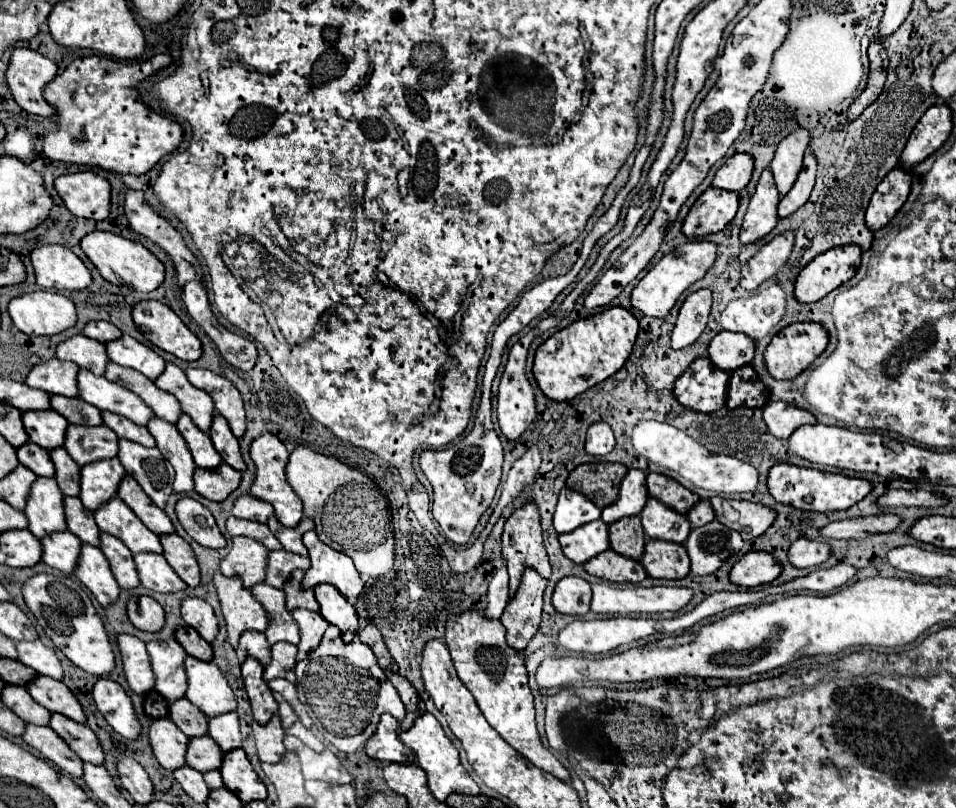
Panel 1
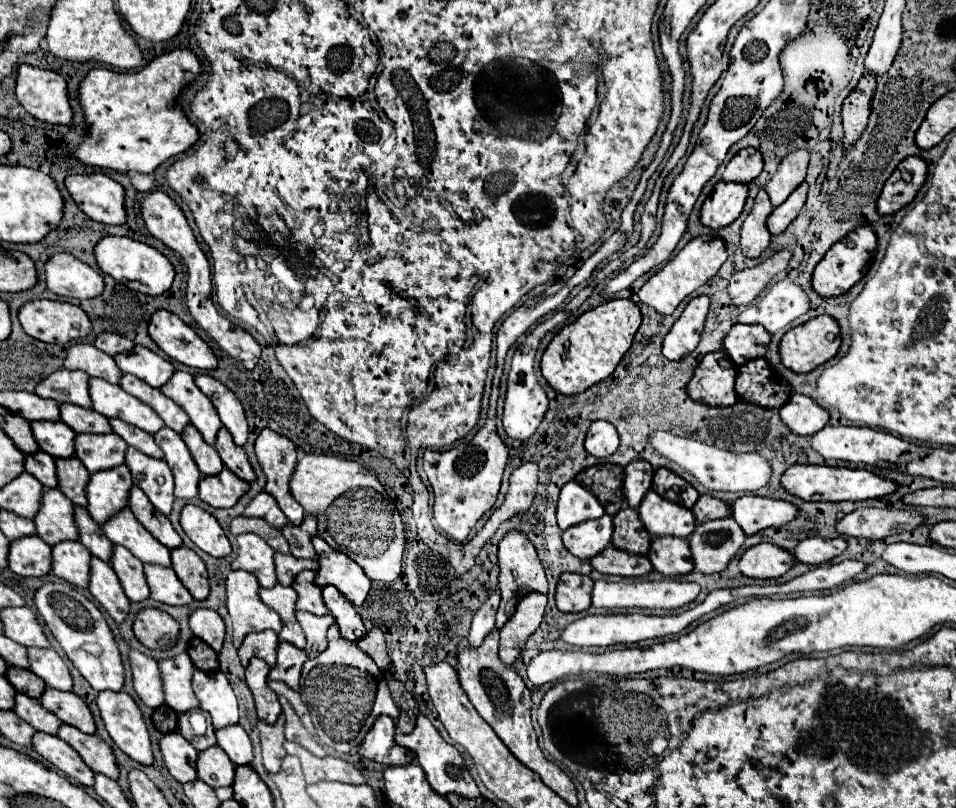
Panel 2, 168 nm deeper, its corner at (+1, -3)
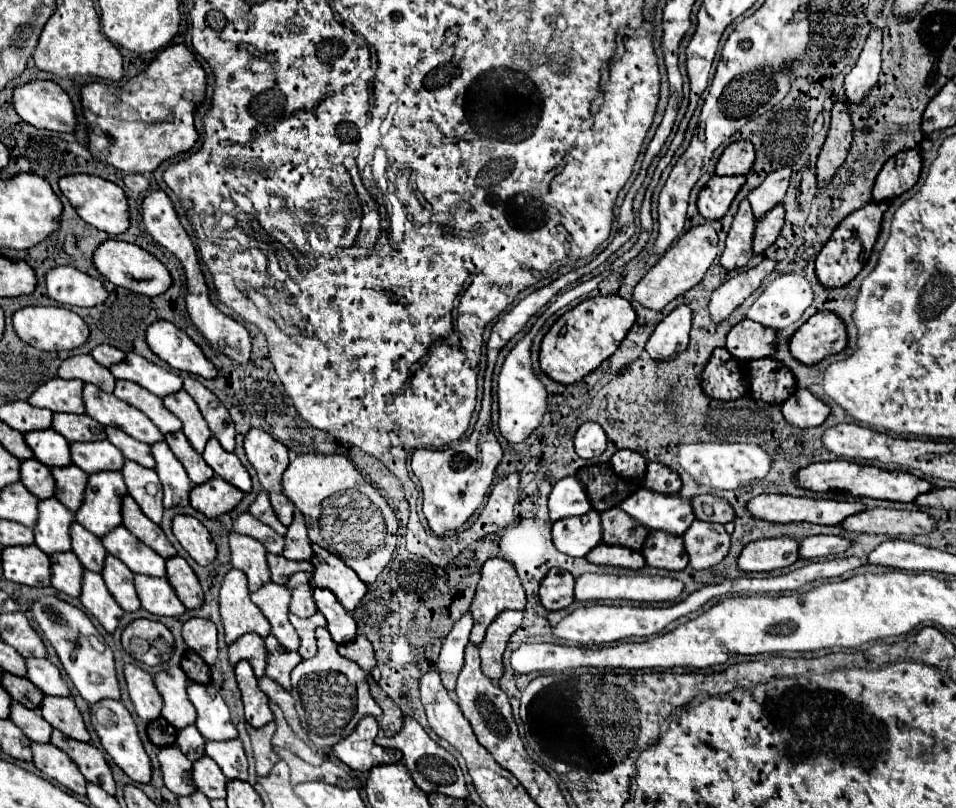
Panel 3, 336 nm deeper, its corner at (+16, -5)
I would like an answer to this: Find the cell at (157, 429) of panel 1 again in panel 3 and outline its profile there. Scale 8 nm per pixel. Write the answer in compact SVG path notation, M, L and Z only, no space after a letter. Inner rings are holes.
M164 440L152 444L150 448L156 460L156 472L164 488L164 508L188 506L188 492L192 490L192 482L184 466L180 466L178 458L172 454Z

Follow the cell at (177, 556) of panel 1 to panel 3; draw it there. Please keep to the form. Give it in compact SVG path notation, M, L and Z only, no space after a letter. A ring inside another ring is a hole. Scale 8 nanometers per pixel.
M174 556L174 558L166 560L166 580L170 582L170 586L174 588L174 592L180 598L180 602L188 610L202 606L204 596L202 596L202 588L198 584L198 578L182 556Z

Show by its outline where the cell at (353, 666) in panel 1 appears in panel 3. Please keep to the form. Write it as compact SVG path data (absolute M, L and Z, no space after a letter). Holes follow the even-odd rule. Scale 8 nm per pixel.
M326 628L316 630L316 640L318 654L310 660L302 660L292 670L290 694L300 694L300 704L306 714L304 728L308 732L310 742L322 750L330 750L336 742L344 740L364 716L374 714L376 718L380 718L382 710L370 696L366 672L356 662L338 654L336 642Z

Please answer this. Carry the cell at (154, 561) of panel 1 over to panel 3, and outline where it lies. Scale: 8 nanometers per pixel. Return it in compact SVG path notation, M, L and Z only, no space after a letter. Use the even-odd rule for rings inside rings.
M136 574L134 586L136 586L136 592L138 592L142 606L150 614L178 616L186 610L166 578L148 578L144 574Z

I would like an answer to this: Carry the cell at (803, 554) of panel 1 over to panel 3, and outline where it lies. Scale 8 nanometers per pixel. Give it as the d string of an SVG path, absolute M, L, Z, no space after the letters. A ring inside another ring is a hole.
M808 536L800 542L800 558L824 558L832 554L840 554L850 546L850 542L842 536Z

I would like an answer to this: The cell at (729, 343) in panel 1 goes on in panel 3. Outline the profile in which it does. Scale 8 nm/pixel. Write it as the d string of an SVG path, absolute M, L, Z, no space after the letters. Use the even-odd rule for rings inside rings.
M752 320L738 322L726 336L726 350L738 362L750 362L758 358L768 358L774 354L776 330L760 326Z

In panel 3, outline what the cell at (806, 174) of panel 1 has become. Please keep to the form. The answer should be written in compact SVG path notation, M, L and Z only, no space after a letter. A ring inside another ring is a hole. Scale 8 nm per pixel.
M774 206L774 210L770 210L764 218L760 218L756 222L754 228L754 254L764 252L770 244L776 242L780 230L784 226L784 206Z

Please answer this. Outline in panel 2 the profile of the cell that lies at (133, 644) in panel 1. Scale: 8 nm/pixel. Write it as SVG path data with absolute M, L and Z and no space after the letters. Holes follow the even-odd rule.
M131 650L131 670L133 670L133 686L137 696L143 700L149 708L159 708L165 702L163 696L163 684L159 666L151 656L145 656L137 650Z

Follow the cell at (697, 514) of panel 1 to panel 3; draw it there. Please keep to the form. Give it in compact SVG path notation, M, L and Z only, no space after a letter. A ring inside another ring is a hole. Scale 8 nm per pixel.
M694 496L692 498L692 510L694 510L694 516L698 520L704 520L704 522L718 522L718 524L726 524L734 518L734 510L732 506L722 500L722 498L716 498L716 496Z

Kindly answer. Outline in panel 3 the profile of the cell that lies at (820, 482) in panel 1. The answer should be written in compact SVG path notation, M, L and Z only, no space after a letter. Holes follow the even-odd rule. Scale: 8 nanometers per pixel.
M846 460L836 462L820 462L820 464L808 464L806 468L800 468L796 472L796 486L820 492L820 490L846 490L852 496L868 496L868 498L882 498L882 500L898 500L898 502L912 502L918 494L928 492L932 486L916 478L908 472L886 472L876 466L860 466Z

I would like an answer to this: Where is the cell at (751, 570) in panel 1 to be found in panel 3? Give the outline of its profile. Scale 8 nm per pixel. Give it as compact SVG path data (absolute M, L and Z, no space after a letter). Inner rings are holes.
M766 538L750 542L740 558L738 568L742 572L770 572L786 568L798 560L798 542L792 538Z

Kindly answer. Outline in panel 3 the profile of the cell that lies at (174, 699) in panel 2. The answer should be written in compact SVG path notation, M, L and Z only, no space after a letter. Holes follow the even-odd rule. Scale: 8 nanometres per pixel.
M172 666L168 670L162 670L154 676L154 684L162 696L162 716L174 726L184 728L188 724L194 724L196 710L192 708L192 702L186 696L186 684L188 678L180 666Z

